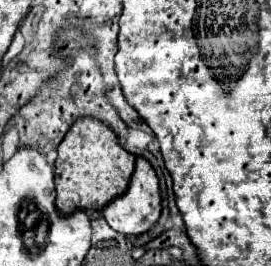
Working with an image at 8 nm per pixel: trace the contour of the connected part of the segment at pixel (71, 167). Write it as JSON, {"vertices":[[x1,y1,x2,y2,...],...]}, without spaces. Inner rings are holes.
{"vertices":[[79,119,69,129,67,137,59,145,55,161,55,207,59,213,73,213,77,209,101,211,109,201,119,197,129,187,129,177,135,167,135,155,127,153,115,133,107,125,95,119]]}

